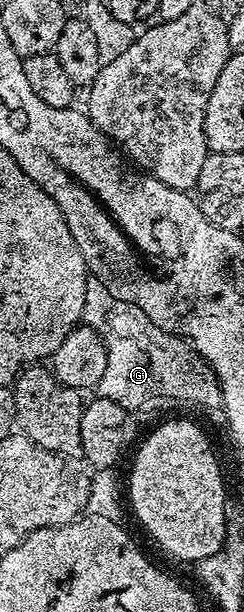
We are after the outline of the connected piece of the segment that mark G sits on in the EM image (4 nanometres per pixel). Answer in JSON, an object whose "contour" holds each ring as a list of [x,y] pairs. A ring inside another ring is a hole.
{"contour":[[[89,278],[87,289],[83,292],[84,326],[89,327],[99,335],[107,351],[106,368],[103,377],[99,377],[95,388],[96,394],[107,401],[115,401],[115,405],[123,405],[126,411],[134,412],[153,399],[169,399],[177,401],[187,407],[195,409],[216,409],[221,407],[221,386],[214,375],[214,371],[204,361],[188,342],[182,337],[169,334],[160,329],[143,309],[129,301],[119,301],[108,291],[103,281]]]}

